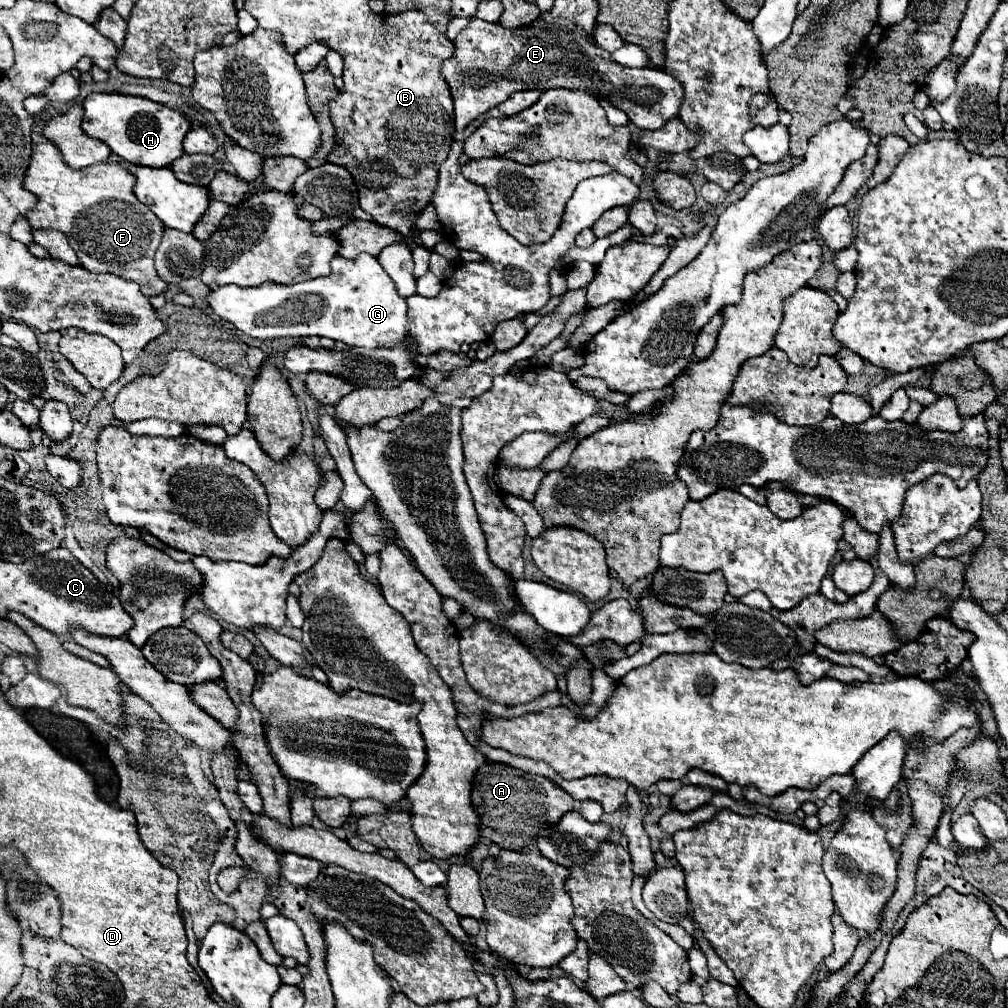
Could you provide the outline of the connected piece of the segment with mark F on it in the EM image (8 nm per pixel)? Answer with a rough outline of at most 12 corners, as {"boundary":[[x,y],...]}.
{"boundary":[[43,141],[25,217],[65,233],[81,267],[167,291],[163,223],[119,163],[71,169]]}

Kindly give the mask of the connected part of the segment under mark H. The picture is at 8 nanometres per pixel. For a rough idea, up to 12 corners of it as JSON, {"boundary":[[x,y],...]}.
{"boundary":[[91,93],[83,131],[133,165],[185,153],[183,113],[151,99]]}

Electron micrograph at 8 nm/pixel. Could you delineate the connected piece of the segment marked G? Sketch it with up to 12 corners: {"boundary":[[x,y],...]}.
{"boundary":[[335,255],[295,285],[215,287],[207,303],[257,339],[395,347],[407,303],[373,255]]}

